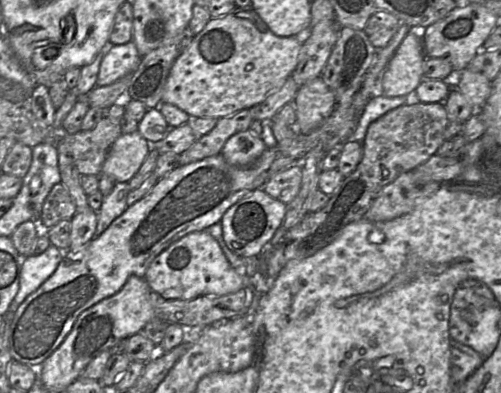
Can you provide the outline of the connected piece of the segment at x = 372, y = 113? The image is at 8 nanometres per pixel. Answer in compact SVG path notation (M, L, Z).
M379 92L375 94L365 106L349 139L362 144L369 125L387 112L405 105L408 98L411 96L386 97Z

